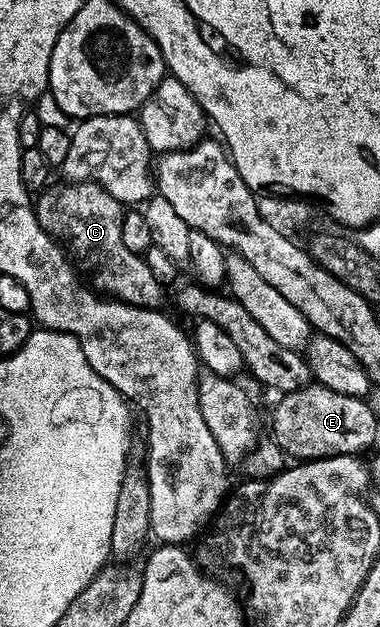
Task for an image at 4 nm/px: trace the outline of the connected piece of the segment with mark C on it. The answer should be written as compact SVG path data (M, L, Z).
M71 180L66 184L56 190L44 189L34 203L35 215L45 232L62 244L84 271L87 269L95 277L94 285L100 291L130 306L162 307L164 283L150 271L144 255L129 252L121 241L124 203L118 202L94 180Z

